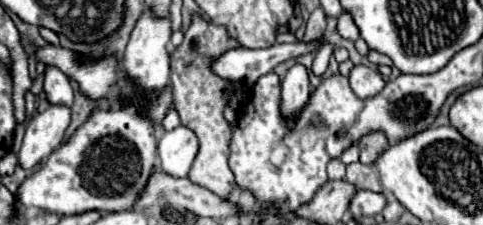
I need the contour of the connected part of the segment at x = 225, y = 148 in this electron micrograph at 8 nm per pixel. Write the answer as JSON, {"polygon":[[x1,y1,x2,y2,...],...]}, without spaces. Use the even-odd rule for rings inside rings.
{"polygon":[[195,17,187,33,183,35,183,43,171,53,171,85,175,97,175,111,181,117,181,125,193,129,199,139,199,153,191,165,189,179,191,183,209,189,225,201,231,199,235,187,235,177,227,165,231,127,223,117,223,109,229,99,229,93,225,93,225,89,229,89,231,83,211,73,209,63,213,57,221,55,231,47,239,47,239,43,231,39,223,27,213,25,207,19]]}

